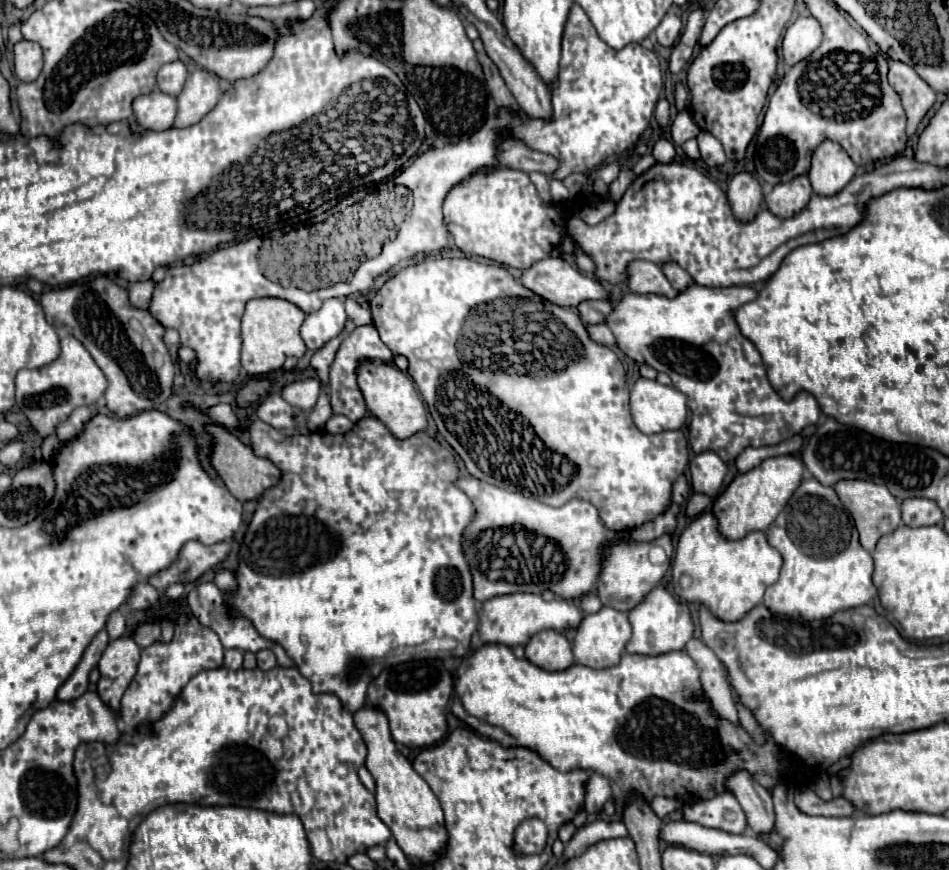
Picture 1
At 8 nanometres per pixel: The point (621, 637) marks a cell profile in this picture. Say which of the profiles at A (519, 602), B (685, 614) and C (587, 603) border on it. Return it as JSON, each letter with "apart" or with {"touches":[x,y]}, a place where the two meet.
{"A":{"touches":[579,623]},"B":{"touches":[631,631]},"C":{"touches":[594,612]}}

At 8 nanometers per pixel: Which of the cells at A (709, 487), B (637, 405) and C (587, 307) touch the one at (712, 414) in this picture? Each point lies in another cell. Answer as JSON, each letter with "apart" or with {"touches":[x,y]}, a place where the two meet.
{"A":{"touches":[713,452]},"B":{"touches":[686,402]},"C":{"touches":[610,314]}}

